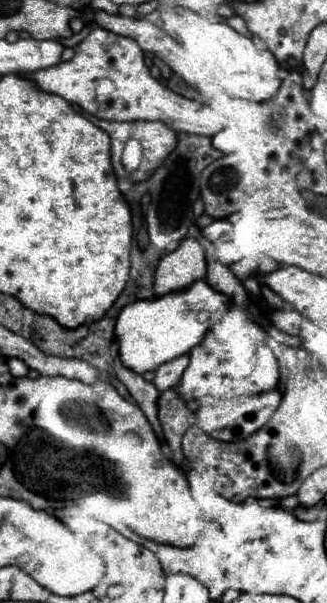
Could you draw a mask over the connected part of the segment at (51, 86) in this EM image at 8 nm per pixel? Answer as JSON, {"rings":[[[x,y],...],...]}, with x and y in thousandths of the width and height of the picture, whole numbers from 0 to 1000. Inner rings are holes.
{"rings":[[[303,43],[229,80],[223,100],[83,123],[83,129],[113,136],[125,149],[174,156],[217,172],[242,172],[260,186],[315,199],[486,199],[541,219],[615,226],[651,226],[682,212],[676,192],[639,176],[547,159],[474,133],[443,109],[437,83],[407,63],[346,56]]]}

